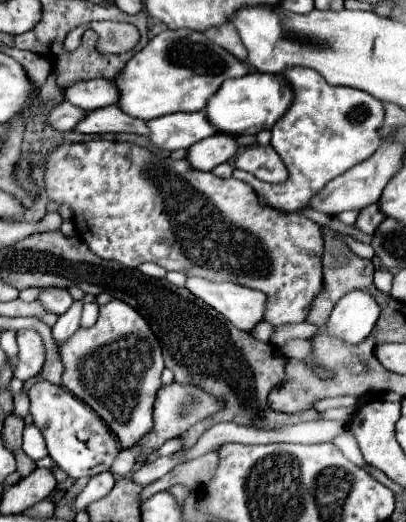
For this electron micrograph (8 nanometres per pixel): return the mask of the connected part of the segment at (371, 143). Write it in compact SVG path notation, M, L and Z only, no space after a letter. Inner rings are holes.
M291 66L287 70L283 70L281 74L293 88L293 102L289 106L289 110L275 122L273 126L273 146L275 150L281 154L281 160L289 172L289 178L281 184L267 184L259 178L255 178L249 172L235 169L233 176L237 180L247 182L249 186L253 186L255 194L265 198L265 202L277 210L285 210L285 212L297 212L301 208L305 208L311 200L311 196L315 196L329 180L333 180L335 176L347 172L349 168L353 168L355 164L367 160L379 146L381 138L379 138L379 126L383 124L385 118L385 108L383 104L373 98L371 94L363 92L363 90L355 90L355 88L343 88L343 86L331 86L327 84L315 70L311 68L301 68L301 66Z

